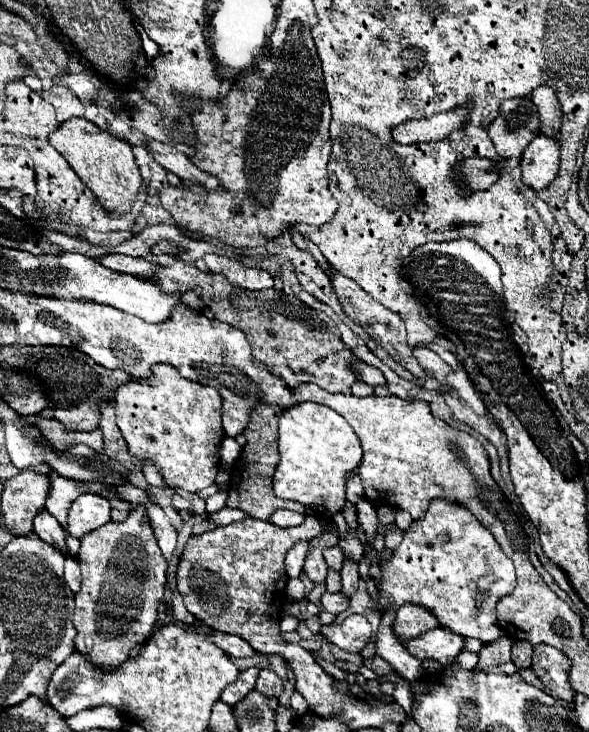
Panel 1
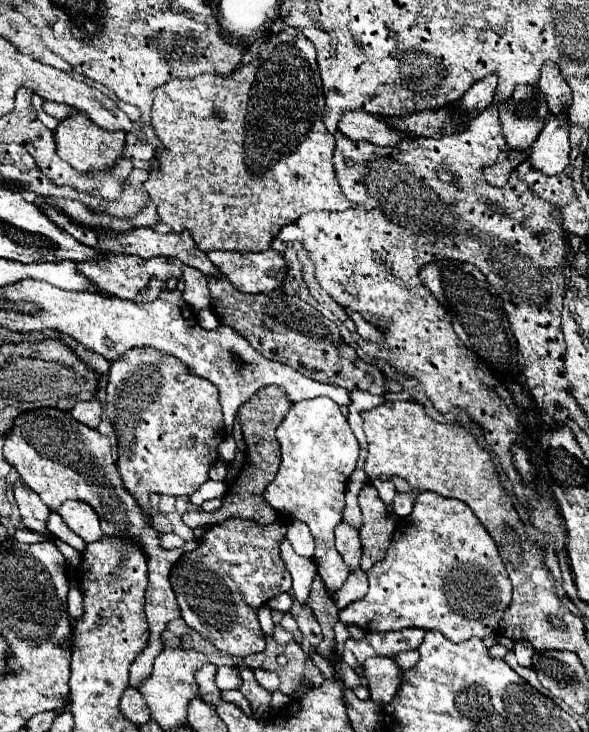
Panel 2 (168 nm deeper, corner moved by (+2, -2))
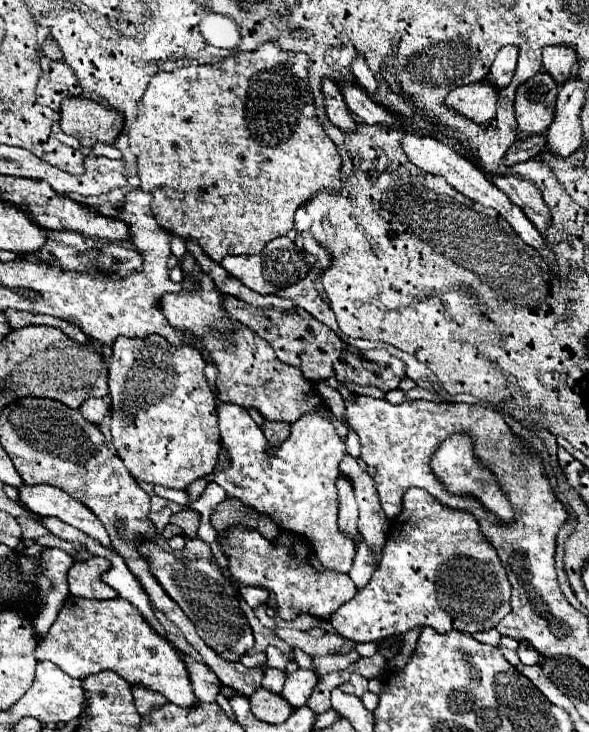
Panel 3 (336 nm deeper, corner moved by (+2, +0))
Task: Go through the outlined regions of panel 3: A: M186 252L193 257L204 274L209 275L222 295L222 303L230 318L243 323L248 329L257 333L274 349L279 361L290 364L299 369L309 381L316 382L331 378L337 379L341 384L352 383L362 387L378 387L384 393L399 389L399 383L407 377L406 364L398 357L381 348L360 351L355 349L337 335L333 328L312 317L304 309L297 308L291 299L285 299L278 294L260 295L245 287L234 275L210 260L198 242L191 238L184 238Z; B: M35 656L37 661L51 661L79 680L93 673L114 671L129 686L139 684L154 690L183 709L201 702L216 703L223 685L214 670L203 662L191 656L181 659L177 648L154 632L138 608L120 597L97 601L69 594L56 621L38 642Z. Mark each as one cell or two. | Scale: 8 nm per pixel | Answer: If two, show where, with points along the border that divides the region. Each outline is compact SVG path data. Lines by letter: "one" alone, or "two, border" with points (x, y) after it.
A: two, border (223, 294), (236, 296), (253, 306), (275, 307), (284, 310), (297, 308)
B: two, border (185, 660), (184, 665), (189, 675), (193, 693), (200, 702)

